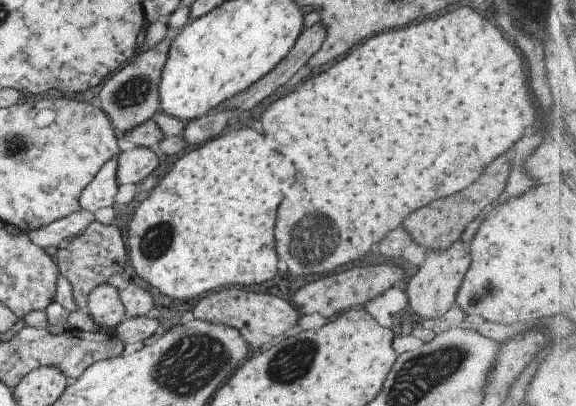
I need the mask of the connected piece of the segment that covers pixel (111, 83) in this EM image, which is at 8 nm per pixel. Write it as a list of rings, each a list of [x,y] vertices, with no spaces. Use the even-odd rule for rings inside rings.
[[[162,39],[154,47],[138,53],[128,65],[118,69],[112,77],[108,77],[98,93],[98,108],[108,117],[116,135],[124,135],[130,129],[150,120],[158,109],[158,79],[162,71],[162,63],[166,59],[170,39]]]

